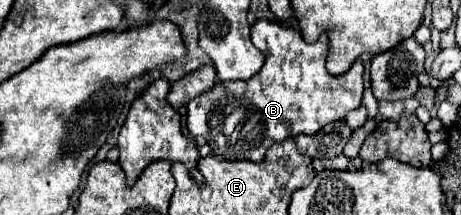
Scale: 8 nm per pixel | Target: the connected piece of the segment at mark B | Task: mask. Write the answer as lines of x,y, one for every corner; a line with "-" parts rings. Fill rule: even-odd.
257,20
251,26
251,40
253,44
265,54
263,68
249,80
241,82
217,82
215,88
197,96
187,104
187,130
193,138
203,136
211,146
211,154
221,156
225,160
253,160
261,162
267,148
275,142
283,142
287,138
295,138
299,134
313,136
325,124
335,120
343,120
347,112
361,106
363,98
363,64
357,60
349,72
341,76
331,76
325,64
329,42
326,33
315,42
307,44
299,30
285,28
277,22

